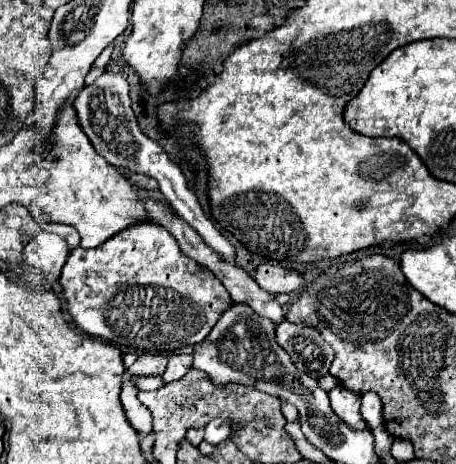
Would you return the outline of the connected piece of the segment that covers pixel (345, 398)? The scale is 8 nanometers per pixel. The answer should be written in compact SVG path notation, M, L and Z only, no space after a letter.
M334 387L332 391L328 391L330 395L330 405L332 411L344 421L348 423L348 427L352 427L354 431L368 431L370 427L364 423L362 415L360 415L360 395L352 395L352 391L348 391L346 387Z

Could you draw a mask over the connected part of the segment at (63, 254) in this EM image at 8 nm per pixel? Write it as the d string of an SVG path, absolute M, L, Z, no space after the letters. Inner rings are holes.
M38 233L26 247L24 247L24 259L40 269L44 275L60 277L62 265L68 257L68 245L62 237L50 235L50 233Z

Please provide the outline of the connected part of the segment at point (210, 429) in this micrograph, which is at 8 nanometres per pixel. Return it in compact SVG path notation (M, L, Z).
M214 419L204 427L204 439L206 439L206 443L212 443L212 445L226 441L230 437L230 433L232 433L232 429L230 429L228 419Z

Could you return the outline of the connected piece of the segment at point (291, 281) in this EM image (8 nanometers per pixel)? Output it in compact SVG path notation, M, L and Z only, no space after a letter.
M262 263L256 267L254 281L268 293L292 293L302 287L302 277L300 273L284 267L274 267L268 263Z

